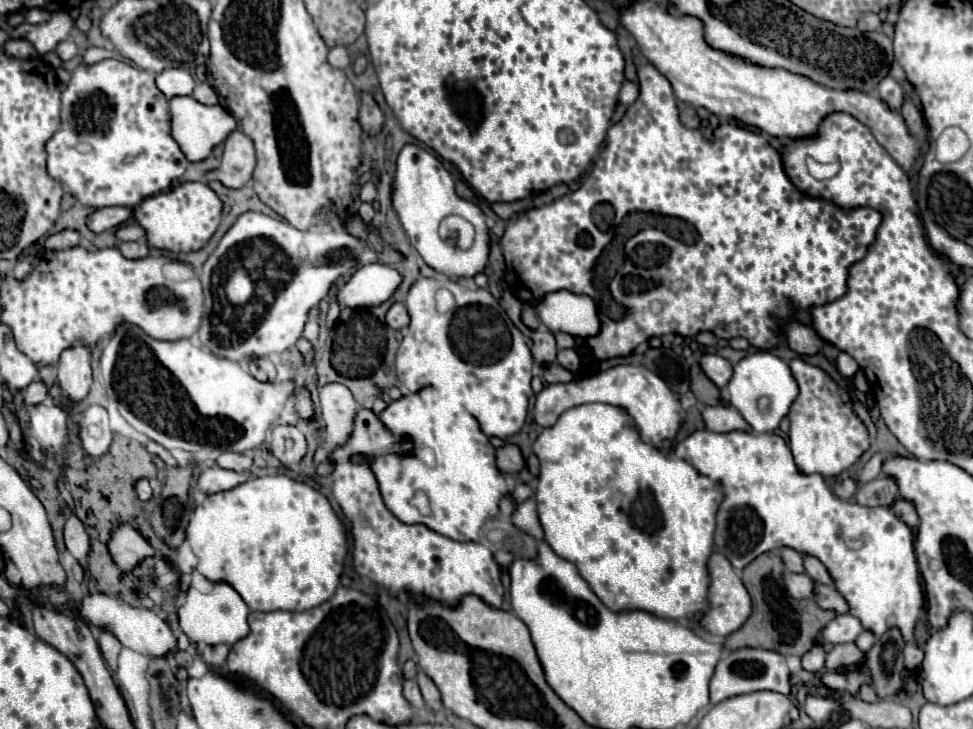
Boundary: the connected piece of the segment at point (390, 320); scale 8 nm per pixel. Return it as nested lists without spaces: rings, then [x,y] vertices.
[[[395,302],[389,312],[387,312],[387,324],[395,330],[405,330],[409,326],[409,312],[405,308],[405,304]]]

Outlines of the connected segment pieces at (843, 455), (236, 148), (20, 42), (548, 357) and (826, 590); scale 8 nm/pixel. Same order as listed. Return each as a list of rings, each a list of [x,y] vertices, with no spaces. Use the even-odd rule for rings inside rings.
[[[801,358],[791,360],[789,368],[799,384],[799,396],[789,410],[791,430],[789,448],[797,466],[803,474],[817,472],[821,476],[837,476],[849,466],[853,466],[871,446],[865,422],[855,414],[853,400],[847,388],[837,384],[819,366],[807,364]]]
[[[233,130],[225,140],[223,158],[219,170],[213,172],[213,180],[227,188],[243,188],[255,170],[255,148],[243,130]]]
[[[11,38],[5,42],[3,50],[7,54],[13,54],[15,58],[35,58],[37,50],[33,50],[33,44],[25,38]]]
[[[535,330],[531,334],[533,340],[533,358],[541,364],[549,364],[557,356],[557,342],[549,330]]]
[[[815,584],[815,602],[825,610],[835,610],[837,614],[847,614],[849,612],[847,600],[833,586]]]

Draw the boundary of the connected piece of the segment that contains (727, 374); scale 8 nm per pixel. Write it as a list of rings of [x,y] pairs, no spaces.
[[[705,354],[701,358],[701,368],[711,378],[711,382],[719,388],[723,388],[733,376],[733,366],[729,364],[729,360],[725,360],[719,354]]]

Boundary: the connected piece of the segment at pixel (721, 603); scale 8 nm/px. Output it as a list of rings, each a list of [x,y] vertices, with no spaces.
[[[711,554],[709,558],[709,574],[711,574],[711,586],[709,586],[709,612],[701,618],[701,626],[709,632],[709,634],[719,634],[719,636],[729,636],[731,632],[739,630],[745,620],[749,618],[751,614],[751,598],[749,598],[749,592],[745,590],[741,578],[735,574],[731,562],[723,556],[723,554]]]

